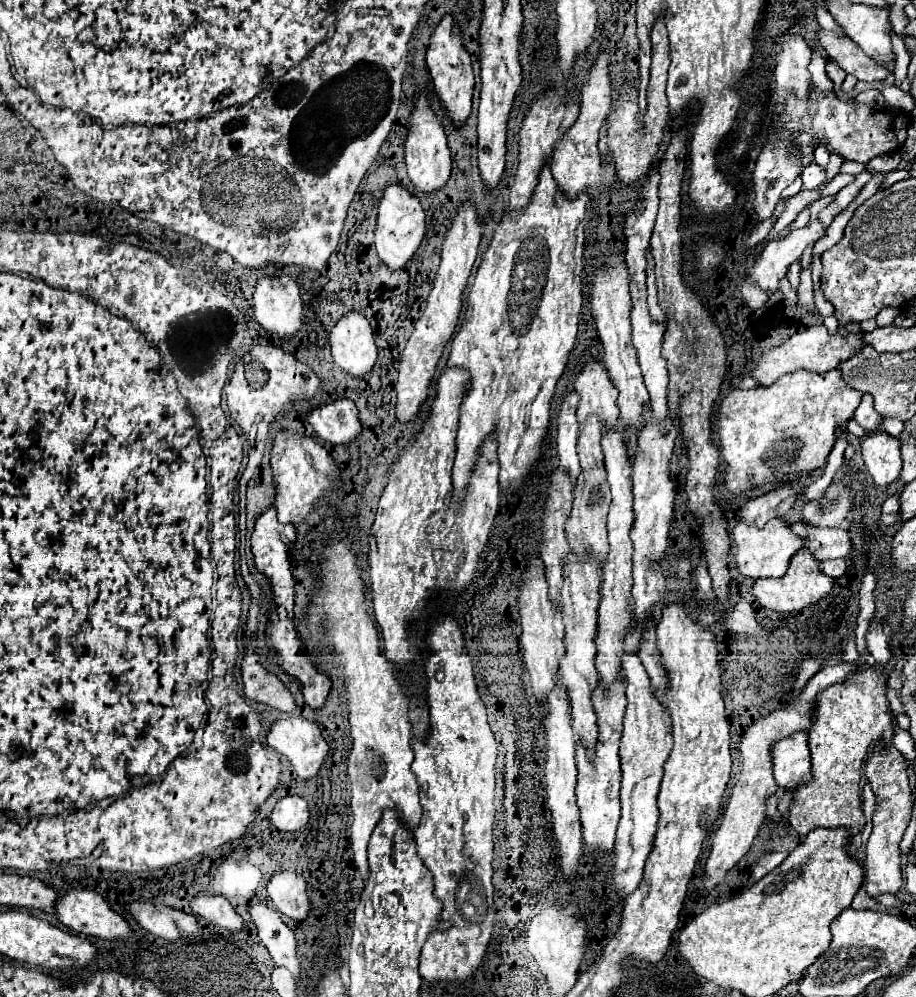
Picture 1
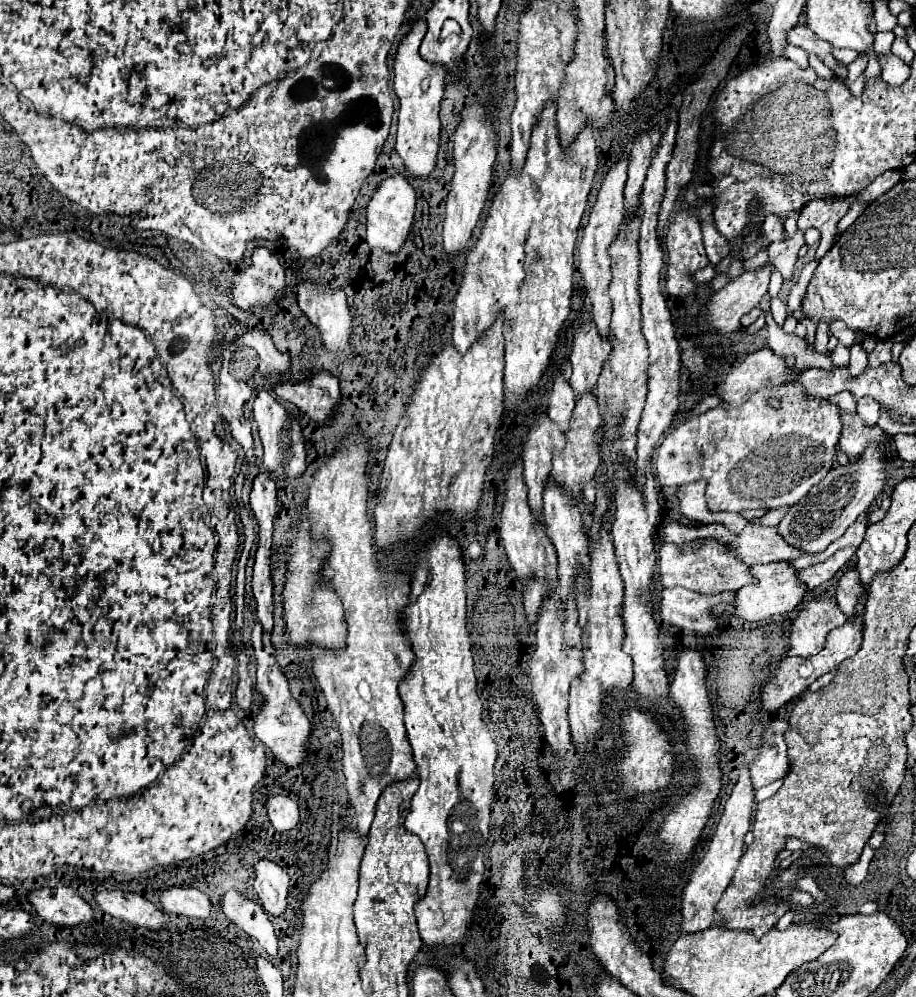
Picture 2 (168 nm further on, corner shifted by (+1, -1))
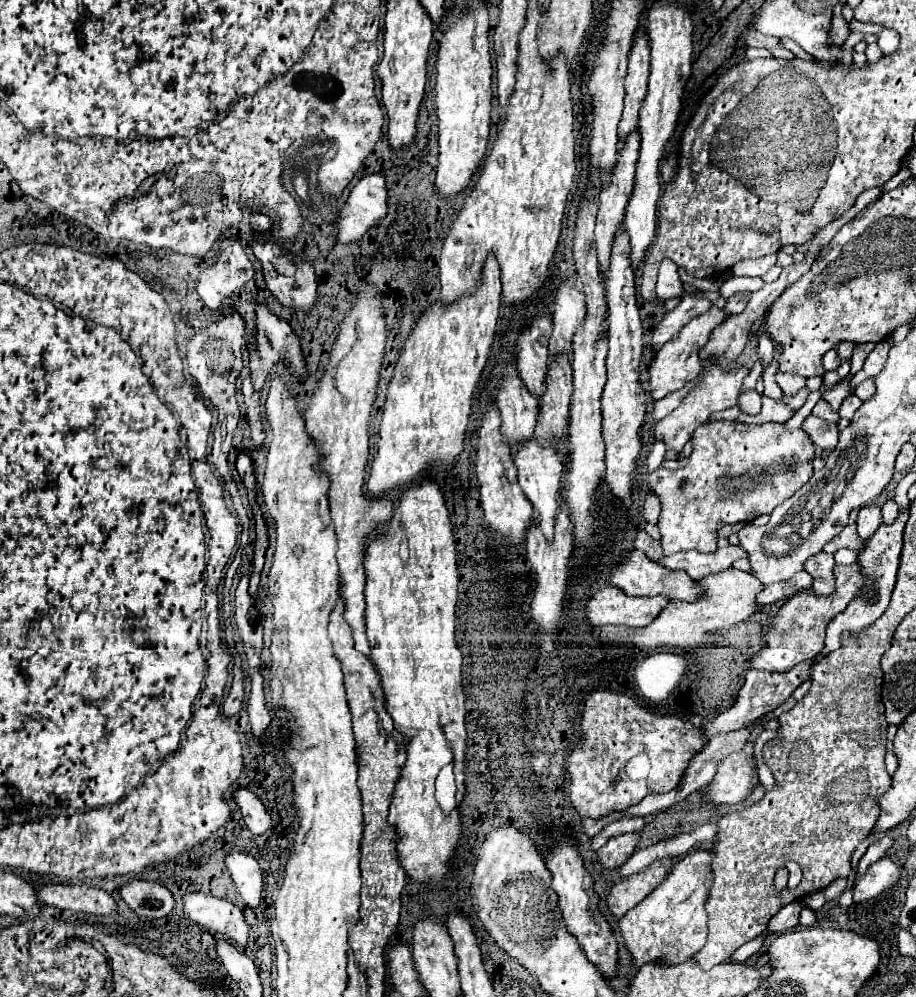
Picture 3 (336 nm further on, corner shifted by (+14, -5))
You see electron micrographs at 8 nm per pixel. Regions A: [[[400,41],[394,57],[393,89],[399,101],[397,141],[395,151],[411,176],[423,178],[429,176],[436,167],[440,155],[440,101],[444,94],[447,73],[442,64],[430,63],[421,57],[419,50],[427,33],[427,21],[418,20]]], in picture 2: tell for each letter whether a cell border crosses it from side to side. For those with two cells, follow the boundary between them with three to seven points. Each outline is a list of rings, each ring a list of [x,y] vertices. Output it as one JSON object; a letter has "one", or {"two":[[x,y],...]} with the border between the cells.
{"A":"one"}

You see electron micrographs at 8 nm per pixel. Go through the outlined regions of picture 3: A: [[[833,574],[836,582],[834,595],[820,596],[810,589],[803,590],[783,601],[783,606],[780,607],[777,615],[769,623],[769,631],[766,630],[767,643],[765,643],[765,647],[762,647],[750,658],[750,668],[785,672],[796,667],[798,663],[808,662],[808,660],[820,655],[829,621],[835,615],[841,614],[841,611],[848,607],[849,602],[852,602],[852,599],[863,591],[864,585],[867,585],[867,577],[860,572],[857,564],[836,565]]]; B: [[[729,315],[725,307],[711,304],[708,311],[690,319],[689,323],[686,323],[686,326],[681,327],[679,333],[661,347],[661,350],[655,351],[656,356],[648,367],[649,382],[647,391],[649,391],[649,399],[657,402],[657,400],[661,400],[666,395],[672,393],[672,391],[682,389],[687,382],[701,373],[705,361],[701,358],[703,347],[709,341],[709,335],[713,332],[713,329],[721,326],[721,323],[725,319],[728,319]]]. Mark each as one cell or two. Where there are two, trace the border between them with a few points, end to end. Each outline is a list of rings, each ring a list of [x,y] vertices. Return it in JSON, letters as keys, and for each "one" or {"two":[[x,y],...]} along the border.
{"A":"one","B":"one"}

